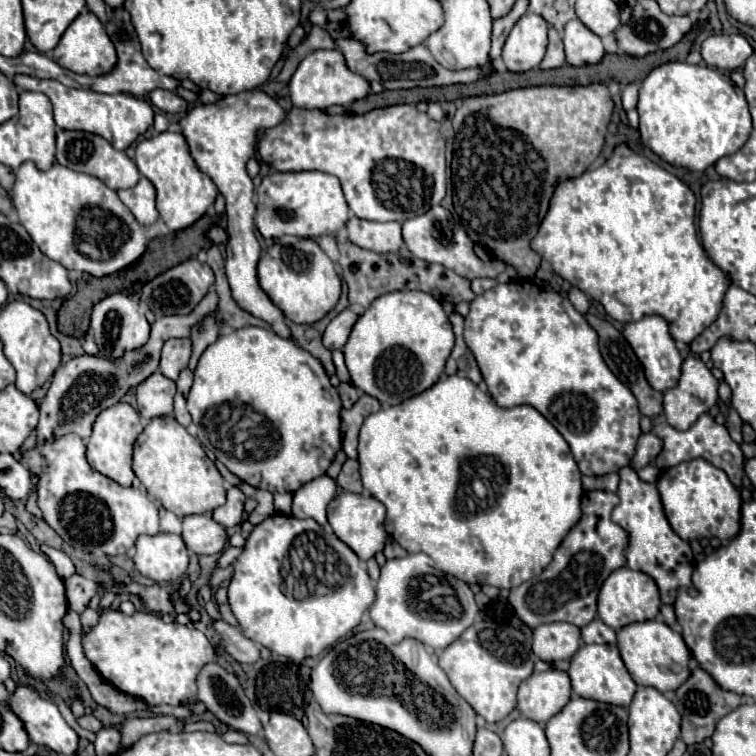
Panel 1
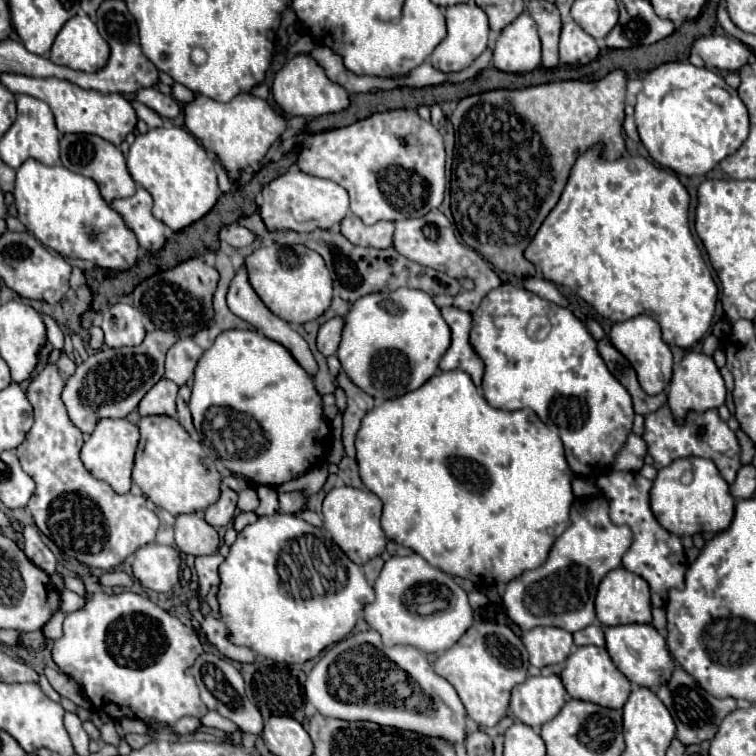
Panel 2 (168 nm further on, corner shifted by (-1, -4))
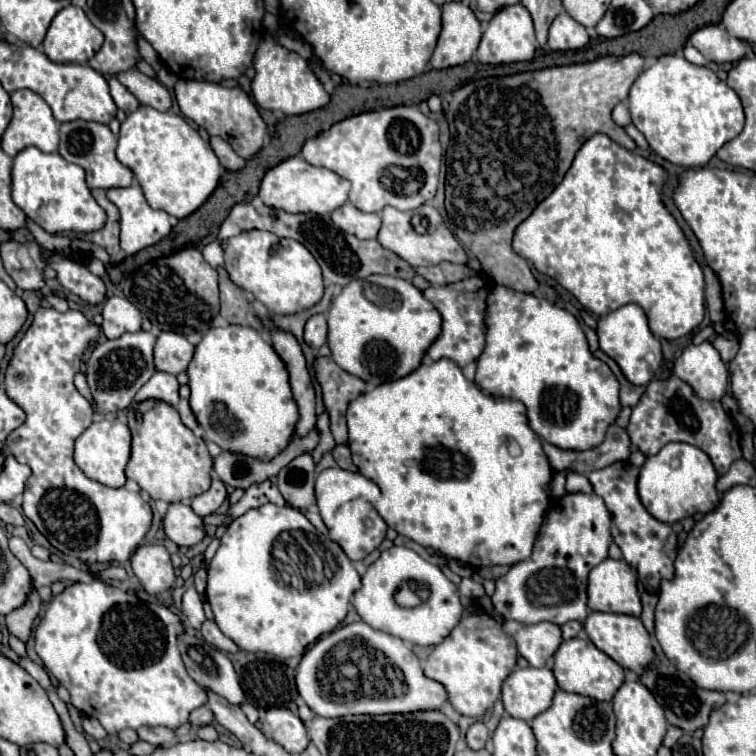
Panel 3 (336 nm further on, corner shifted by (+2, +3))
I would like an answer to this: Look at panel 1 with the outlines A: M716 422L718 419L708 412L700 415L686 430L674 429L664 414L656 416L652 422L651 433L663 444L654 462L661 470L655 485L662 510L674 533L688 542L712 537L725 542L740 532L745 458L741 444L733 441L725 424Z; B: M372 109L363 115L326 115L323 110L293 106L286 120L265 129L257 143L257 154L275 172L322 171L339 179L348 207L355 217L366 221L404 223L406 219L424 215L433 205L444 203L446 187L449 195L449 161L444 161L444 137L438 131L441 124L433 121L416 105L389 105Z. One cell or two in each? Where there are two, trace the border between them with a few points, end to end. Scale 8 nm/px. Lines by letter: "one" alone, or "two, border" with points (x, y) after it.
A: two, border (661, 470), (691, 458), (701, 457), (718, 466), (741, 491)
B: one

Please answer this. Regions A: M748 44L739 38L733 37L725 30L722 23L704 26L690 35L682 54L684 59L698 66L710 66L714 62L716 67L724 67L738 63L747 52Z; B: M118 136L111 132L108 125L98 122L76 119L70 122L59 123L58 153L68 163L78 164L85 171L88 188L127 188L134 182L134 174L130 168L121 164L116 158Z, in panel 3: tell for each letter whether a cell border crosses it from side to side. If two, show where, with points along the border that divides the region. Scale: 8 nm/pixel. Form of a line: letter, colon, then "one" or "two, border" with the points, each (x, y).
A: two, border (688, 43), (700, 53), (710, 64)
B: one

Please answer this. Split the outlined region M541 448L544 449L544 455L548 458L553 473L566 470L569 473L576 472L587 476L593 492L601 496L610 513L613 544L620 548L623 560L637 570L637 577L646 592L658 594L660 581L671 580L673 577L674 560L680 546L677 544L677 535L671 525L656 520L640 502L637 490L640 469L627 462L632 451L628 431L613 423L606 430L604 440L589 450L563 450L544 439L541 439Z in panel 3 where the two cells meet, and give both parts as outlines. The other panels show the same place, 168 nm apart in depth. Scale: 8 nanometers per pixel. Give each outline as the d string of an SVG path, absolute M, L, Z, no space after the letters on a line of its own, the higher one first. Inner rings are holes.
M613 423L606 430L604 440L589 450L563 450L541 439L541 448L548 458L549 467L555 472L588 475L593 470L607 468L610 464L628 461L632 451L631 440L625 428Z
M627 461L614 462L607 468L593 470L587 475L592 485L593 492L604 500L610 513L610 533L613 544L618 545L623 560L637 570L637 577L641 580L647 593L658 594L660 581L671 580L673 577L674 560L676 559L677 535L670 524L656 520L644 508L638 496L637 481L639 467Z

